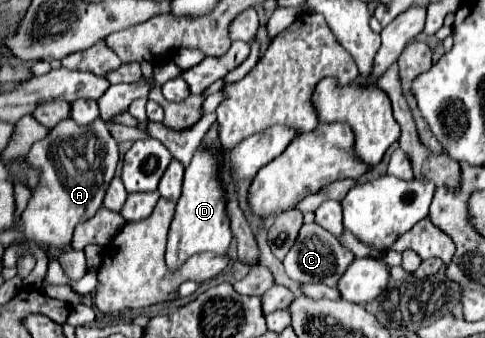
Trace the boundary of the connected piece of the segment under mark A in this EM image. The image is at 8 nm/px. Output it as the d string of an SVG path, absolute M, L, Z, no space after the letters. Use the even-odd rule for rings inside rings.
M63 119L63 123L49 129L43 139L33 143L27 155L27 163L39 171L39 181L37 191L31 193L27 209L21 215L25 235L51 249L69 247L73 229L91 219L101 207L105 191L115 175L117 161L117 141L101 119L95 119L85 127L73 123L73 119Z

